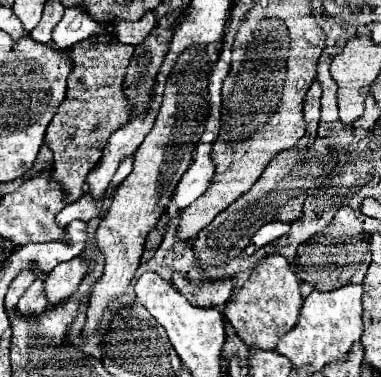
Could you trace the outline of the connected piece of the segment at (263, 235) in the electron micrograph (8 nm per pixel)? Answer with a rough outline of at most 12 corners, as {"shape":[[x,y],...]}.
{"shape":[[268,222],[244,248],[254,254],[264,244],[284,236],[290,224]]}

